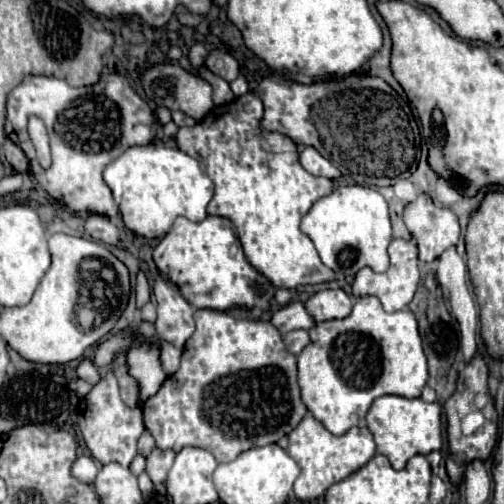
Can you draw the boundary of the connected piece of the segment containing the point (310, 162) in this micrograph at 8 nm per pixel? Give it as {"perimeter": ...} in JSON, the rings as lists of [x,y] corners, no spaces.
{"perimeter":[[[305,147],[305,151],[301,153],[301,165],[311,175],[321,175],[327,179],[339,179],[341,177],[341,171],[337,167],[333,167],[325,157],[321,157],[317,153],[317,149],[313,149],[313,147]]]}

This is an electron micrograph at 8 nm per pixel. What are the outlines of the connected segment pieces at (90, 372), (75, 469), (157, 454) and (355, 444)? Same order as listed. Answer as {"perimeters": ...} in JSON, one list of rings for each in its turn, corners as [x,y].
{"perimeters":[[[[85,359],[85,361],[79,363],[79,367],[77,367],[77,377],[89,381],[91,385],[95,385],[95,383],[101,379],[99,369],[97,369],[97,367],[93,365],[93,361],[89,361],[89,359]]],[[[85,455],[77,457],[75,463],[73,463],[73,467],[71,467],[71,475],[75,479],[79,479],[81,483],[93,483],[97,471],[99,471],[97,463],[91,457],[85,457]]],[[[153,449],[147,457],[147,473],[151,477],[153,483],[163,483],[167,479],[167,473],[173,465],[173,459],[175,459],[175,453],[171,449]]],[[[305,415],[303,421],[297,425],[297,429],[293,429],[293,433],[289,433],[289,447],[287,447],[287,453],[299,463],[301,467],[301,475],[297,477],[295,481],[295,495],[297,499],[301,501],[315,501],[319,497],[325,495],[325,491],[333,485],[333,483],[339,483],[341,479],[349,477],[351,473],[355,473],[357,469],[361,469],[365,463],[369,463],[375,455],[375,441],[373,441],[373,435],[369,433],[367,427],[353,427],[349,429],[345,435],[337,437],[337,435],[331,435],[313,415]]]]}

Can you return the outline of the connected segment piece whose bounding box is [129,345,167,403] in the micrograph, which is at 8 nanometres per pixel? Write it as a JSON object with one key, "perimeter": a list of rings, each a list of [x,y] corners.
{"perimeter":[[[157,347],[153,349],[133,349],[129,353],[129,373],[141,381],[141,403],[145,403],[165,381],[165,373],[159,363],[159,353]]]}

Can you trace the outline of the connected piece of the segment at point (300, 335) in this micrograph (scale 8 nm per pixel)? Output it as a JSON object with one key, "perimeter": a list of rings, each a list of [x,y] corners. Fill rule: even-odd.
{"perimeter":[[[301,329],[299,331],[291,331],[291,333],[287,333],[283,337],[283,341],[285,341],[287,351],[291,351],[293,355],[299,355],[305,349],[305,345],[309,345],[309,333],[301,331]]]}

